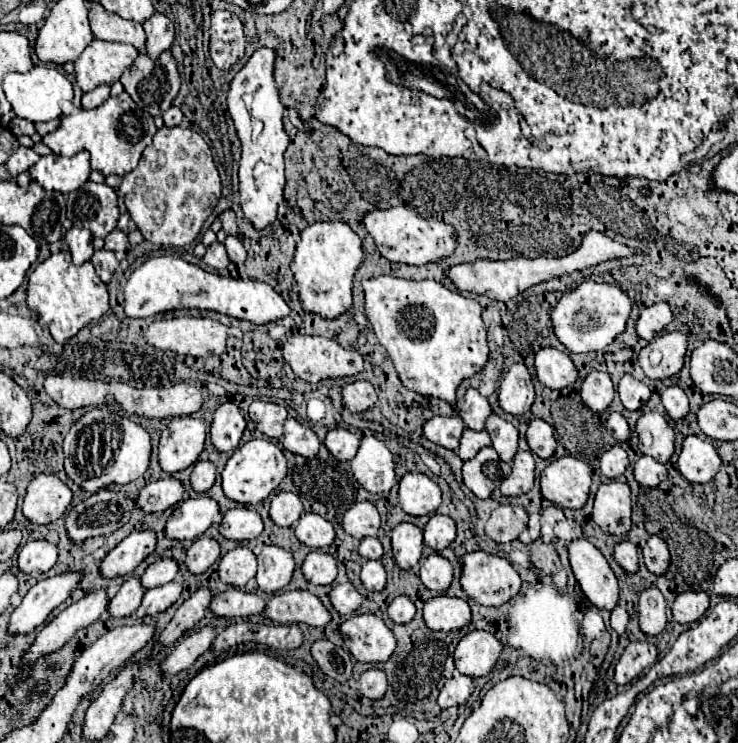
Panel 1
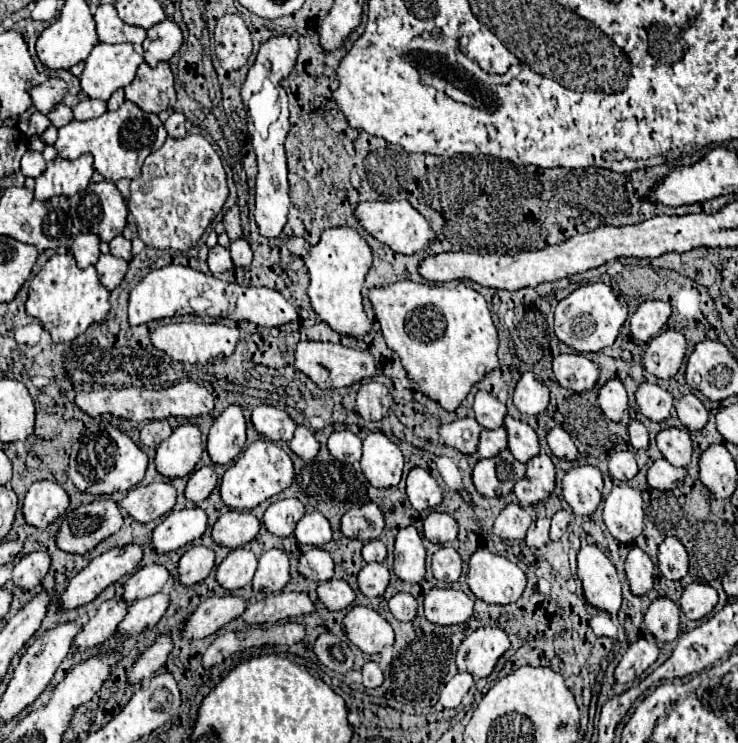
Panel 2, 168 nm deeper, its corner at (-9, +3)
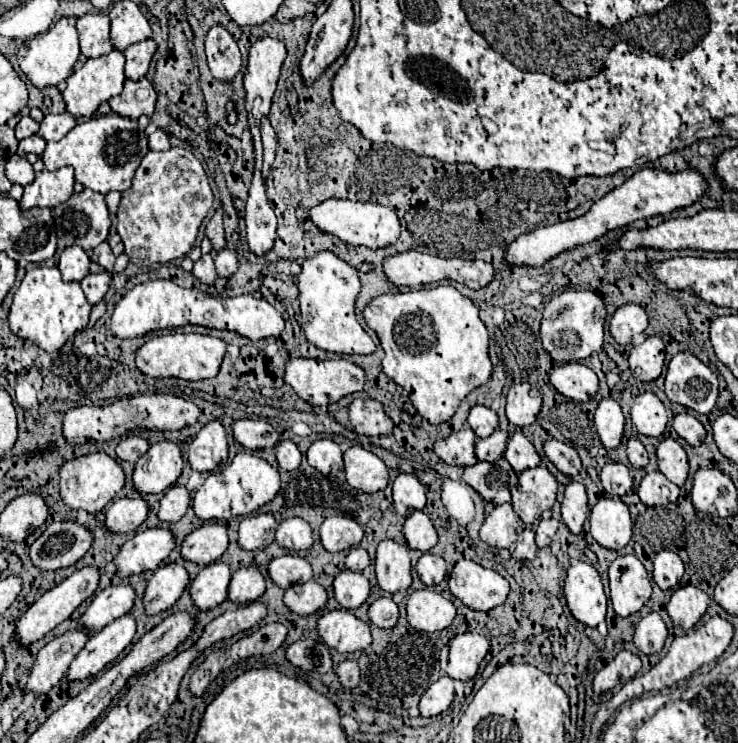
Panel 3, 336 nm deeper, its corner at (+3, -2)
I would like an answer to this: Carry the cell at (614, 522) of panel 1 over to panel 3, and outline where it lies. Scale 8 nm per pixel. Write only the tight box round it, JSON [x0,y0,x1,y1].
[590,498,632,550]

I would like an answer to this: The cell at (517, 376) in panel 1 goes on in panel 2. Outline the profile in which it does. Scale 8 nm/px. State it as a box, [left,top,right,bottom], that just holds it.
[514,371,548,415]

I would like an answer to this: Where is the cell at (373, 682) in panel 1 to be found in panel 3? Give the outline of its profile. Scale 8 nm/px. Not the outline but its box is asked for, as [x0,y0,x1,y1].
[336,660,360,688]

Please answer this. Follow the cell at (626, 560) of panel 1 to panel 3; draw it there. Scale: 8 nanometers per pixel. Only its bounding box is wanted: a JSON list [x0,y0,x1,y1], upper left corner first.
[608,556,652,618]

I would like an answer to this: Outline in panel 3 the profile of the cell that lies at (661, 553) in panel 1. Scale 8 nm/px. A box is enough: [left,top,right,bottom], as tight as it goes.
[654,550,684,590]

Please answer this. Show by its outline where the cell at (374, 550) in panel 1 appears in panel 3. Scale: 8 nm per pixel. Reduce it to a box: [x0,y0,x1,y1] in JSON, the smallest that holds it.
[344,548,370,572]

